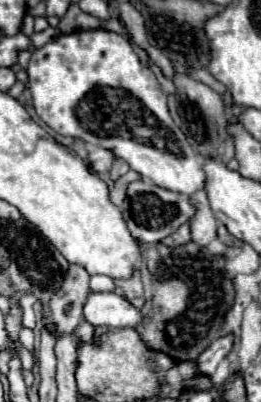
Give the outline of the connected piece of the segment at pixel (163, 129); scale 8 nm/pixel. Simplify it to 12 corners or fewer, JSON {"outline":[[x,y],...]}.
{"outline":[[121,35],[33,51],[35,113],[163,189],[203,189],[199,155]]}

